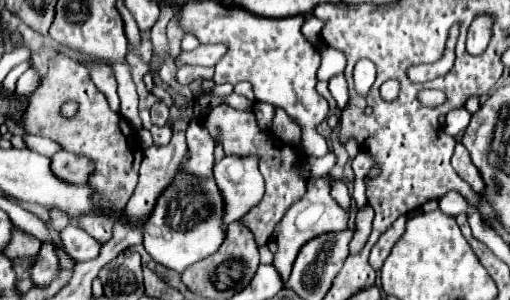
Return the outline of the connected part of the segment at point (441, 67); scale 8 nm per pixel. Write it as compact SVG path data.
M454 24L454 28L450 30L450 36L448 36L448 42L446 42L446 50L444 50L444 56L434 62L434 64L418 64L418 66L410 66L406 70L410 82L428 82L428 80L434 80L442 74L446 74L450 70L450 66L454 64L454 46L456 46L456 40L458 40L458 24Z

